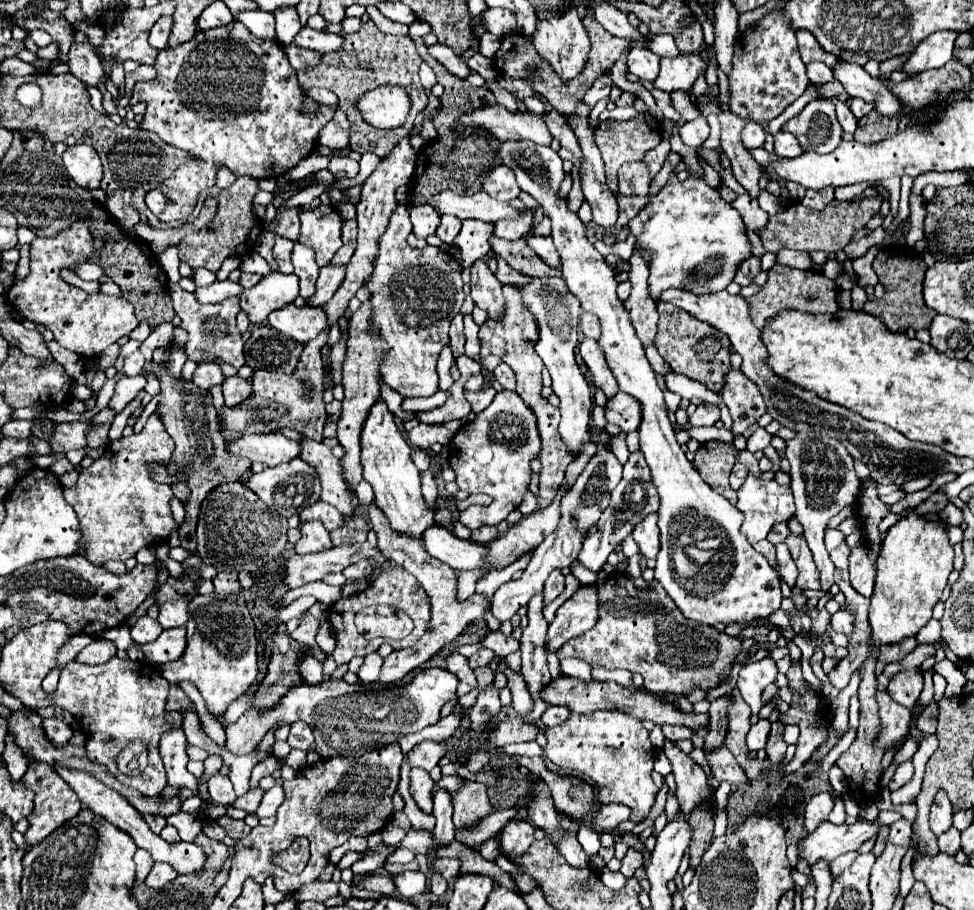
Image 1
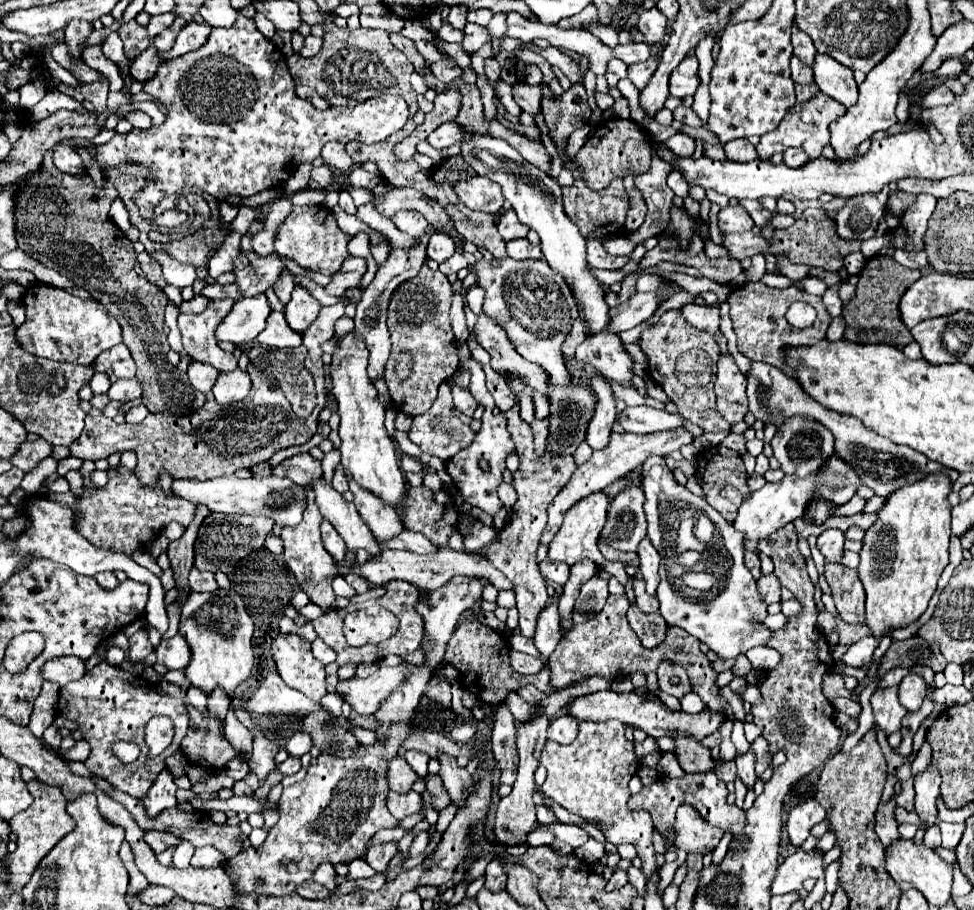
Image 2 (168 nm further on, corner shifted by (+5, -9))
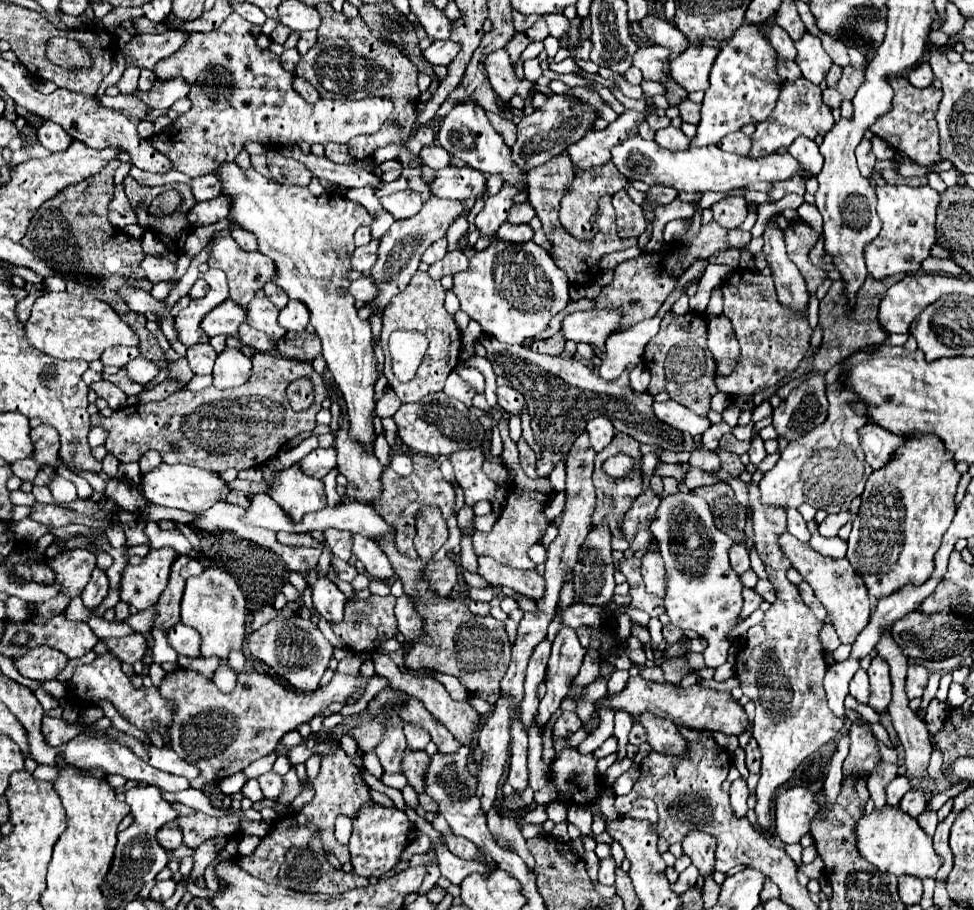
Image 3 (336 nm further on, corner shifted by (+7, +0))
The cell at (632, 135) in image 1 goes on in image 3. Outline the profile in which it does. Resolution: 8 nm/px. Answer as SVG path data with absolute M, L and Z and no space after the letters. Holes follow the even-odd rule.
M611 160L605 162L605 166L595 166L591 170L575 170L575 180L569 186L569 192L563 196L561 200L561 210L559 210L559 218L561 224L573 234L573 236L581 236L587 238L591 236L593 230L593 216L597 214L597 202L603 194L615 194L617 190L625 188L629 184L627 178L623 178L623 174L619 174L619 170L615 170L615 166L611 166Z

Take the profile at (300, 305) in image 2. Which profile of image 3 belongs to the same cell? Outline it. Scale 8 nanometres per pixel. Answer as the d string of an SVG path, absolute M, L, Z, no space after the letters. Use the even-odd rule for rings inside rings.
M289 302L279 314L279 324L285 330L293 330L293 332L305 330L305 326L309 324L307 306L303 306L303 302Z

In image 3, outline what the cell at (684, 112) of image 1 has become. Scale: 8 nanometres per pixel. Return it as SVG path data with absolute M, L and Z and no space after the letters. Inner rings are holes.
M683 100L679 104L679 112L681 112L681 120L683 122L697 124L699 122L699 110L701 110L701 104L695 104L691 100Z

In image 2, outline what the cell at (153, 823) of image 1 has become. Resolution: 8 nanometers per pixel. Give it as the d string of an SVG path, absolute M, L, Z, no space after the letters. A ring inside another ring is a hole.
M147 831L145 833L145 841L147 845L155 851L155 853L163 853L169 847L177 847L181 843L181 839L177 839L175 835L163 833L163 831Z

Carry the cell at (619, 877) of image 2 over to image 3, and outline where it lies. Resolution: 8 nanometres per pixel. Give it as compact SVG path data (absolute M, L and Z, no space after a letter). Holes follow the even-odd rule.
M609 858L609 860L601 860L599 882L601 882L601 884L607 884L607 886L615 884L615 868L617 868L617 864L615 864L613 858Z

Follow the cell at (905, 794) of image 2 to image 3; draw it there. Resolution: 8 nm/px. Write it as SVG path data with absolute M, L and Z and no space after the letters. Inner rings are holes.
M909 790L901 802L899 802L899 808L907 814L911 814L913 818L917 818L923 810L925 810L925 804L927 804L927 794L923 790Z

